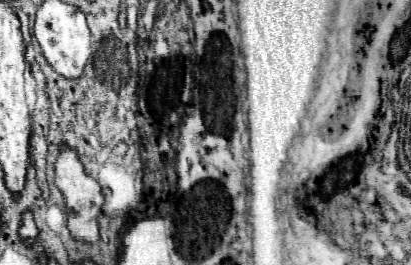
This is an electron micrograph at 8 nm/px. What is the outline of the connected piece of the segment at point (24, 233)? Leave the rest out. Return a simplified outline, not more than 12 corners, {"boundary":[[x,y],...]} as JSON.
{"boundary":[[31,211],[23,213],[19,237],[25,245],[35,243],[39,229]]}

